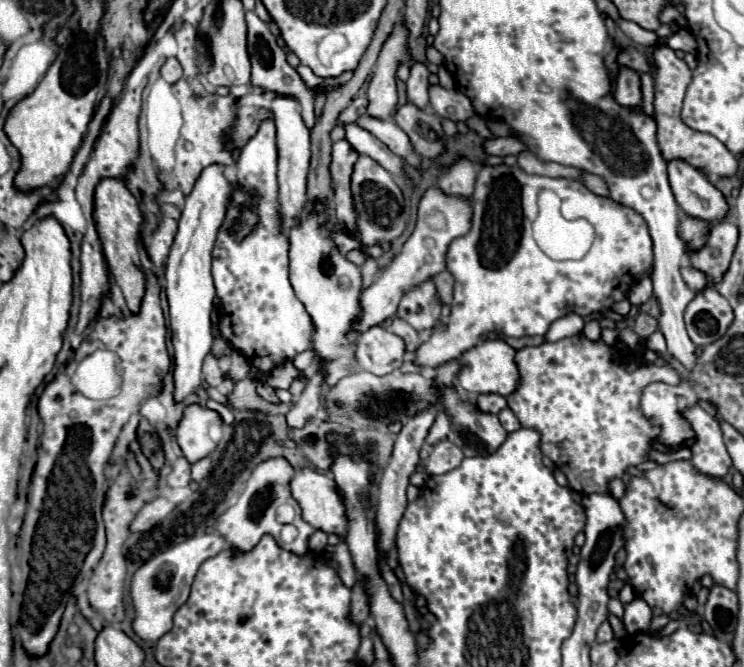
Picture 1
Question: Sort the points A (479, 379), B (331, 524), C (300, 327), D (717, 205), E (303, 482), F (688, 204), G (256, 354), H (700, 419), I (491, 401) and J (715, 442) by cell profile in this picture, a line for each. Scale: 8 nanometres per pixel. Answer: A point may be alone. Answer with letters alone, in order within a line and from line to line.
A
B E
C G
D F
H J
I

